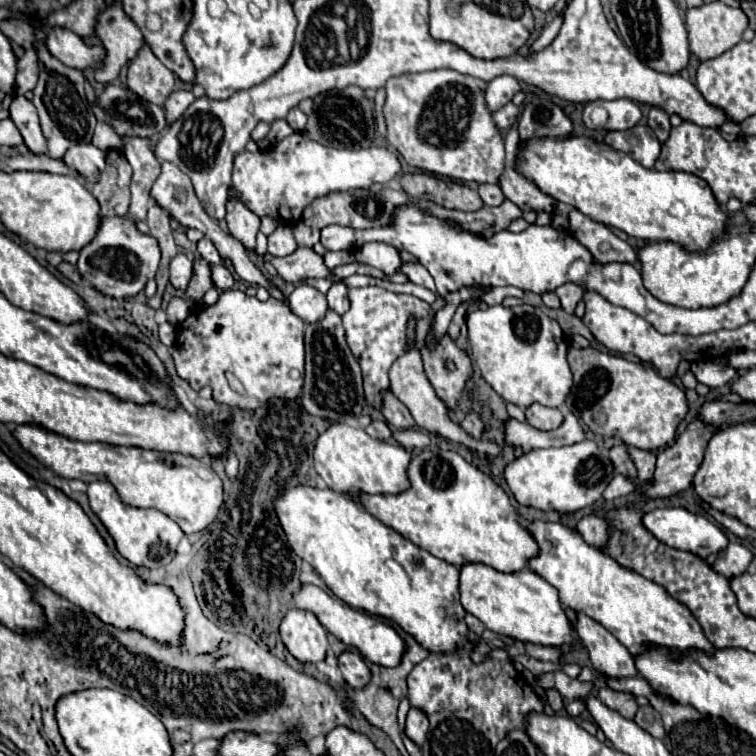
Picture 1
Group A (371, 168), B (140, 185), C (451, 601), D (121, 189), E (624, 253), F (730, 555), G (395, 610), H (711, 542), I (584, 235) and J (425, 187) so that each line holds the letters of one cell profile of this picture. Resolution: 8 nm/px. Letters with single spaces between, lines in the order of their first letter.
A
B
C G
D
E I
F
H
J

